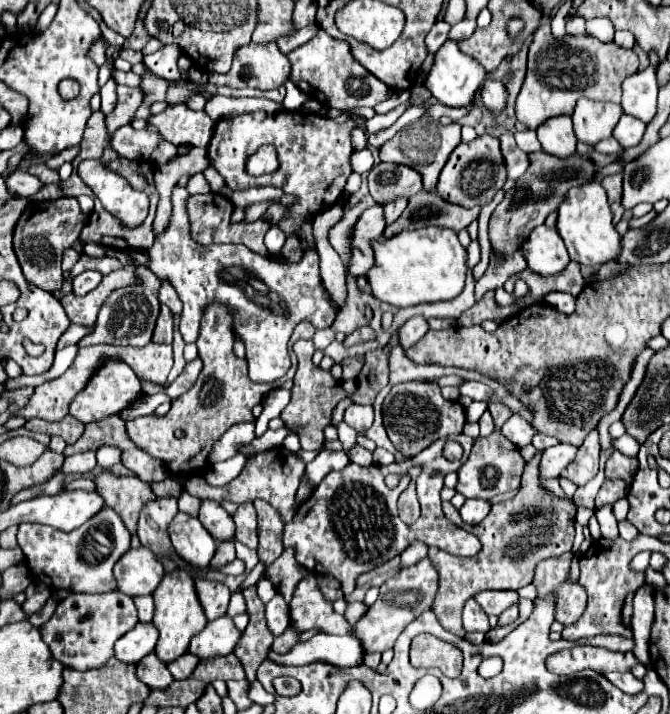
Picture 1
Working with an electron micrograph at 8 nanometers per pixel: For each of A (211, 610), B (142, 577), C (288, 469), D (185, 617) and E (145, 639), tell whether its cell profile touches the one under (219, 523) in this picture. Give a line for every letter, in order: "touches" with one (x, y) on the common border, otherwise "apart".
A: apart
B: apart
C: touches (212, 500)
D: apart
E: apart

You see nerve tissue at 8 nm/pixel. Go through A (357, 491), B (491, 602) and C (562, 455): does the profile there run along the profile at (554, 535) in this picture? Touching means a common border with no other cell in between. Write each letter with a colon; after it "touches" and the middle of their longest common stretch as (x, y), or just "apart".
A: touches (461, 528)
B: touches (495, 589)
C: touches (539, 465)

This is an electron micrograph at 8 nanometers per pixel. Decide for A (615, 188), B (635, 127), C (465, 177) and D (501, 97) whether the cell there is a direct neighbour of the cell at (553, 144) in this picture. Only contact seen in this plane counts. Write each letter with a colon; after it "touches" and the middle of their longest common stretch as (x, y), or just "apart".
A: apart
B: apart
C: apart
D: apart

